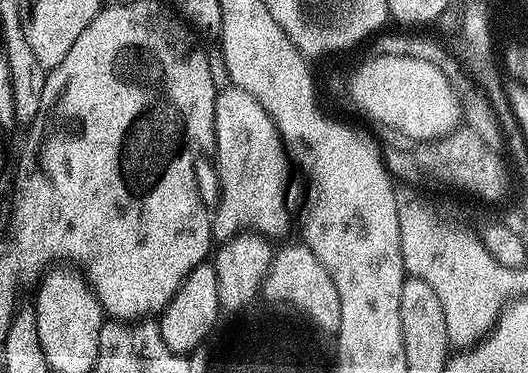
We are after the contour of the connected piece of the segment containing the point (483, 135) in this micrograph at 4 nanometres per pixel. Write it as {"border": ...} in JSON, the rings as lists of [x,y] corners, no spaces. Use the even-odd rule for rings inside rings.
{"border":[[[387,31],[377,34],[370,43],[372,46],[371,54],[378,56],[394,56],[394,57],[415,57],[422,61],[429,61],[436,68],[442,70],[444,76],[451,81],[451,85],[460,97],[462,126],[459,128],[463,134],[474,135],[480,142],[484,143],[484,147],[488,147],[494,155],[500,160],[503,159],[506,151],[506,138],[500,126],[498,115],[495,112],[495,106],[489,101],[489,94],[485,91],[478,90],[477,86],[463,69],[463,64],[459,58],[444,49],[440,44],[426,38],[416,37],[414,33],[404,33],[408,35],[400,35],[398,33],[386,33]]]}

